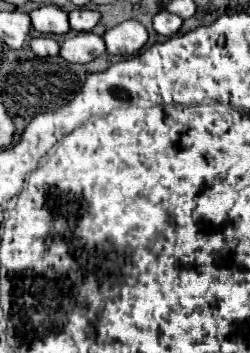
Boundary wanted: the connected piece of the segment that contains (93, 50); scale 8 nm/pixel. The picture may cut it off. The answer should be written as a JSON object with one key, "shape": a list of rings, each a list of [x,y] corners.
{"shape":[[[82,32],[78,36],[68,36],[60,44],[60,56],[72,64],[88,64],[106,52],[104,40],[92,32]]]}

